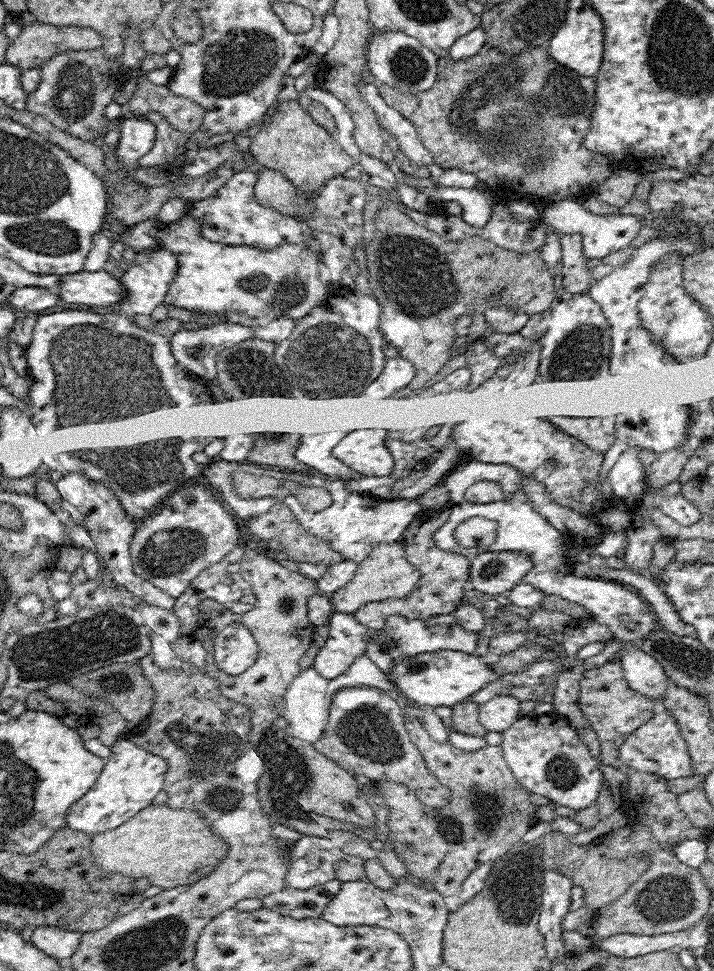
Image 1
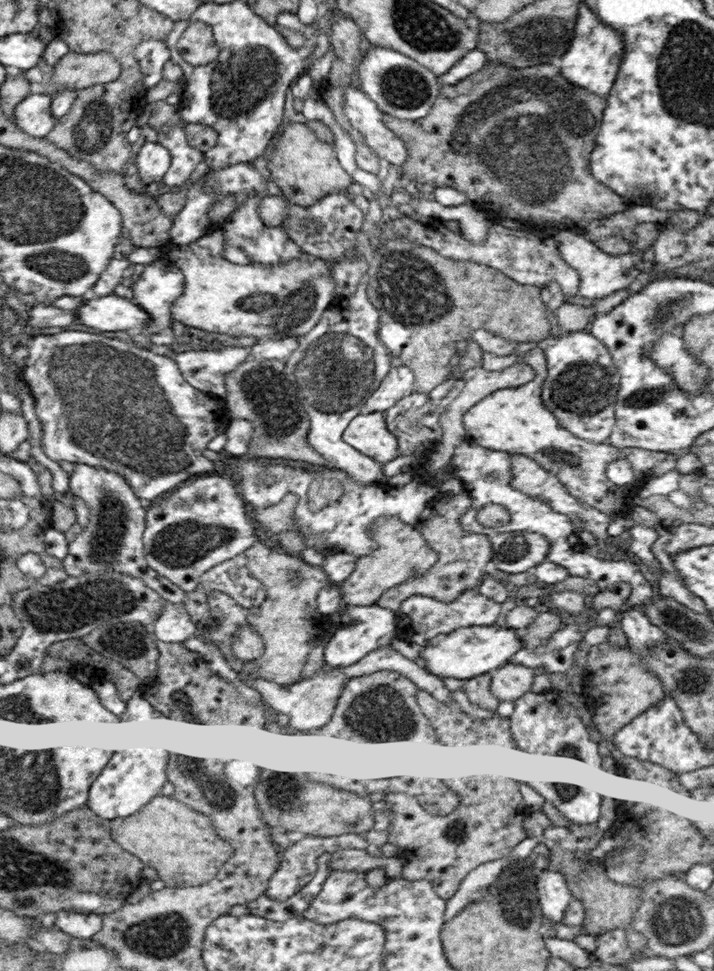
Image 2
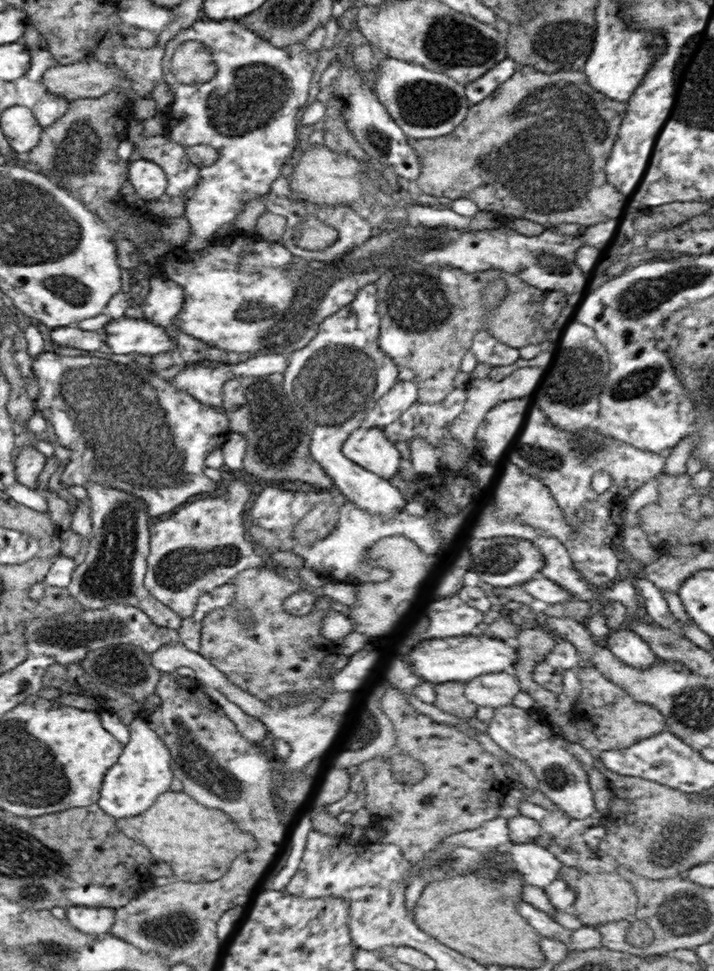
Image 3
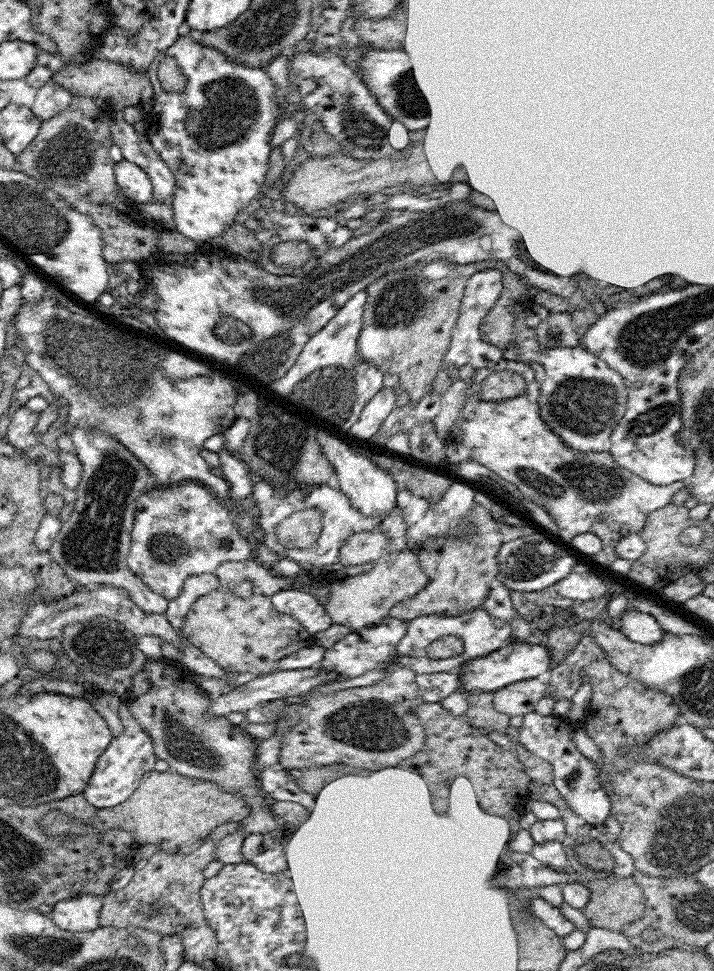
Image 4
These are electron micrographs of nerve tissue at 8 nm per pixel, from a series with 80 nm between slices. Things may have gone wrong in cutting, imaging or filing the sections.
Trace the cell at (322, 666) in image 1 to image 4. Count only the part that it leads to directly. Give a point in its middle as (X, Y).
(367, 649)

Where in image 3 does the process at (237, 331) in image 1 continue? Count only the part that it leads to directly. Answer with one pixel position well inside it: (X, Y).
(205, 385)

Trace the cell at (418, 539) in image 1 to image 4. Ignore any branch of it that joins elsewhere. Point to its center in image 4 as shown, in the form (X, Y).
(459, 572)

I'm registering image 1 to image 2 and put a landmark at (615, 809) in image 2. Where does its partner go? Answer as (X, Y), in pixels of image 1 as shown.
(609, 796)

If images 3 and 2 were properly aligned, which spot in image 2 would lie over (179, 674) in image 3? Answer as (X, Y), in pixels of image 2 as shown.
(179, 649)

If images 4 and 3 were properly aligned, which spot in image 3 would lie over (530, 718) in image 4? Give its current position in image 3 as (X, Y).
(503, 712)

